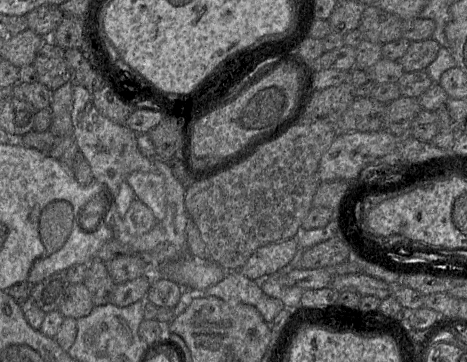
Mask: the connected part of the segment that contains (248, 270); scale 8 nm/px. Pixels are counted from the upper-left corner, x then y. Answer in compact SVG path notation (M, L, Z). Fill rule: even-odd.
M296 238L267 244L258 248L240 271L249 279L260 282L287 266L297 250Z

